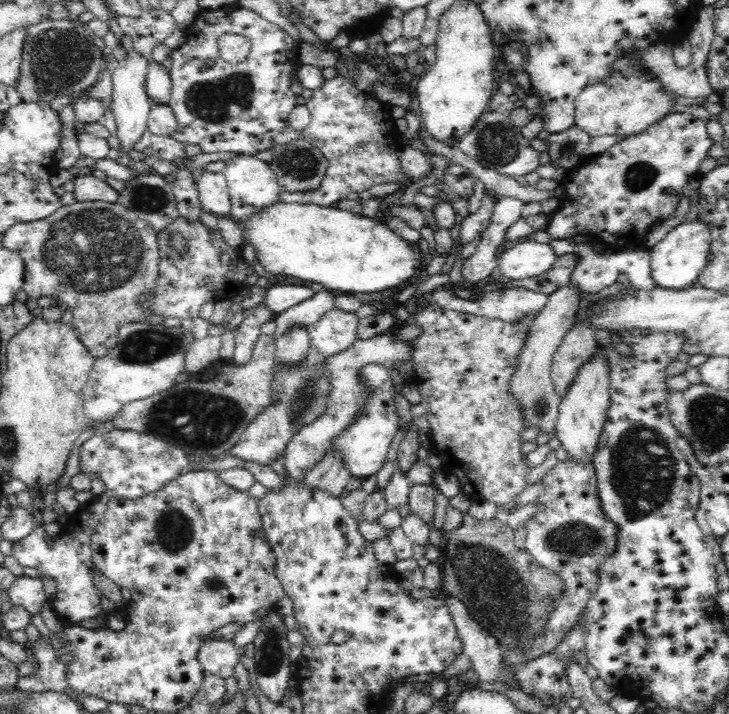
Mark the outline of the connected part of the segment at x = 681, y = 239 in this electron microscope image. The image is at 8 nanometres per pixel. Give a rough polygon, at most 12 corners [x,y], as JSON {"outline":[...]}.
{"outline":[[682,221],[650,248],[660,288],[691,287],[709,259],[704,221]]}

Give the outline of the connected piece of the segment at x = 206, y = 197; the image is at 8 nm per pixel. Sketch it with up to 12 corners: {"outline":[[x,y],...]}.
{"outline":[[203,172],[196,186],[203,212],[229,216],[223,173]]}

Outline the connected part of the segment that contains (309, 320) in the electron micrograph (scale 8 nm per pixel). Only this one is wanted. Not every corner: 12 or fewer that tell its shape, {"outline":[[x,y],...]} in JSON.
{"outline":[[319,291],[274,318],[274,337],[310,328],[334,308],[336,293]]}

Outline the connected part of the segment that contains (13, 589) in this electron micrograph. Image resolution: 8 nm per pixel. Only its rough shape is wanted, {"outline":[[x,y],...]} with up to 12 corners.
{"outline":[[40,576],[16,577],[7,592],[13,605],[40,613],[48,601]]}

